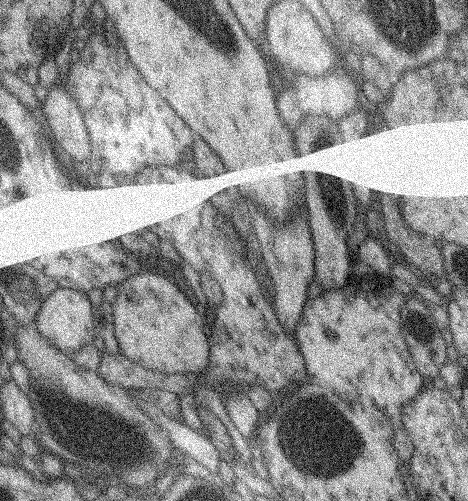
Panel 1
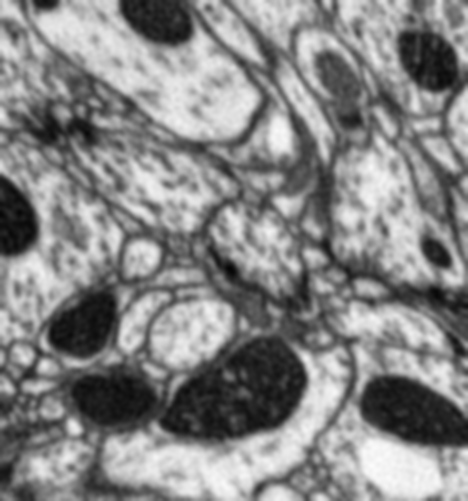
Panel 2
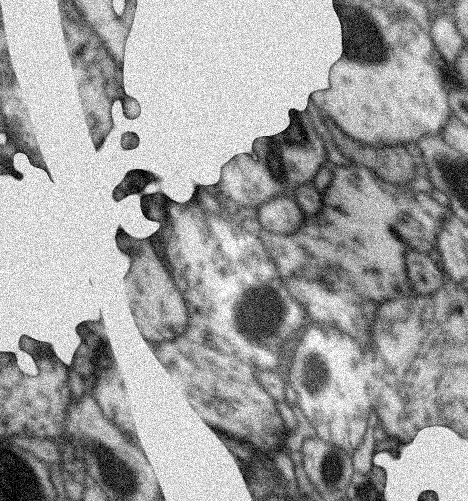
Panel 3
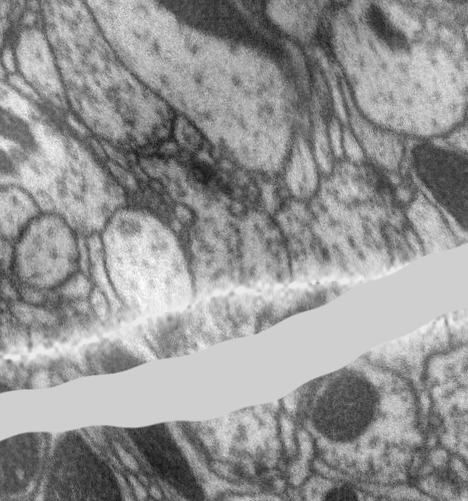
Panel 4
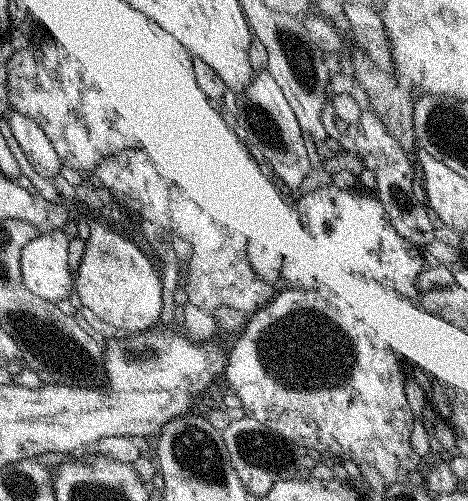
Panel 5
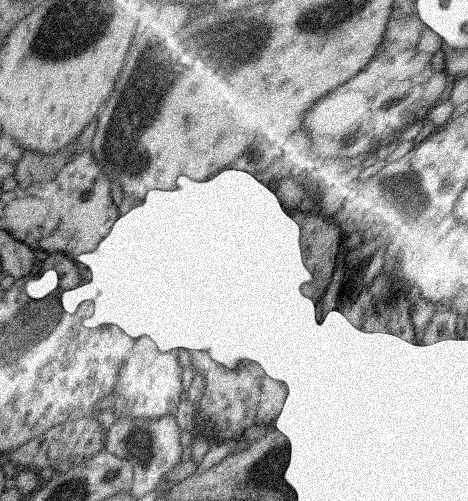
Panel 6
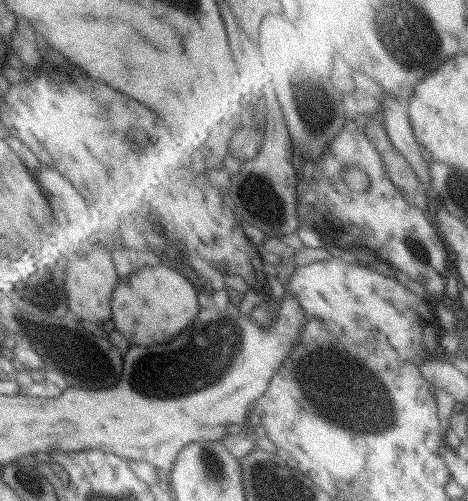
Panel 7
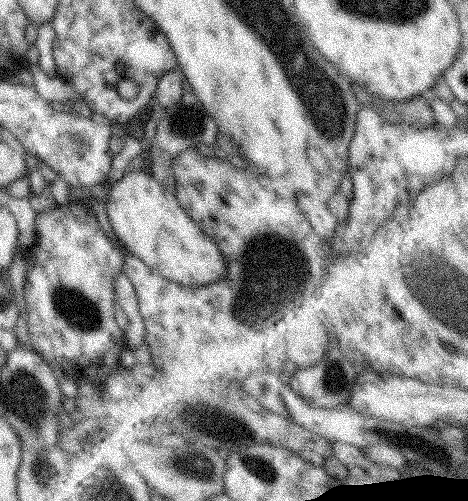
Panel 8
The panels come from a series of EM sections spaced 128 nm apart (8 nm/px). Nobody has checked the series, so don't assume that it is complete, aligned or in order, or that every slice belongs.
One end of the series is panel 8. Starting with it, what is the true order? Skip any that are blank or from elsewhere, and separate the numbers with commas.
8, 6, 3, 4, 1, 5, 7, 2

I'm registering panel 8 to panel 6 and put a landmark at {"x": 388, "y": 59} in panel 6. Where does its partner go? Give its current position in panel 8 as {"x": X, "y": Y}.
{"x": 113, "y": 10}

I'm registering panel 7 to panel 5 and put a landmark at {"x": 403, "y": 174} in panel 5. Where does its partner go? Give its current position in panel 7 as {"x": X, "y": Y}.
{"x": 424, "y": 239}

